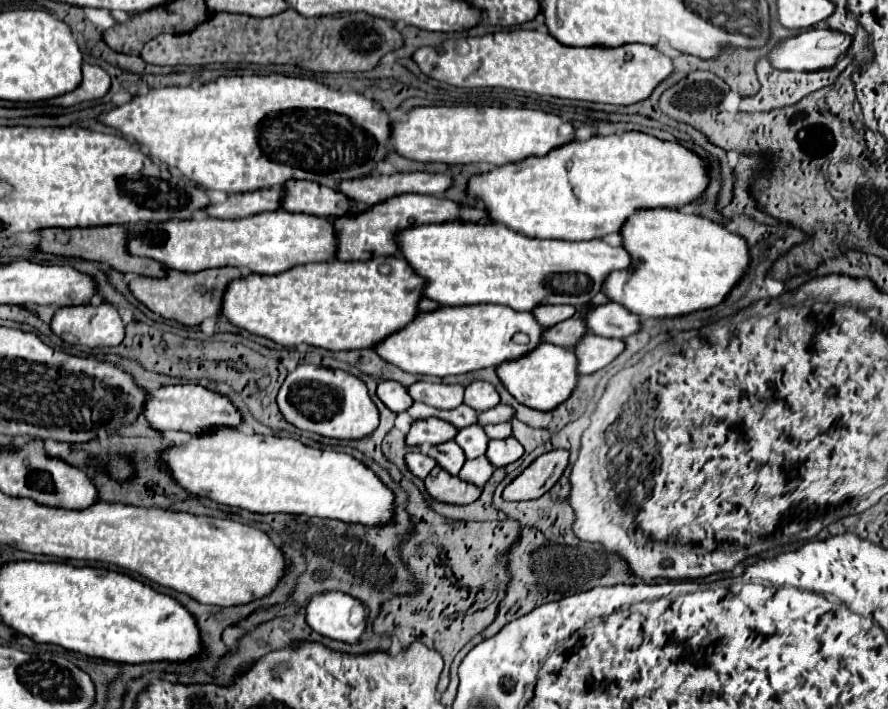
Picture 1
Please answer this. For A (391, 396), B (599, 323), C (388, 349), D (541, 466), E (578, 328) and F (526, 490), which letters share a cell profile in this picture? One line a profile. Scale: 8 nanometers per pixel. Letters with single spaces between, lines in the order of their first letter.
A
B
C
D F
E

